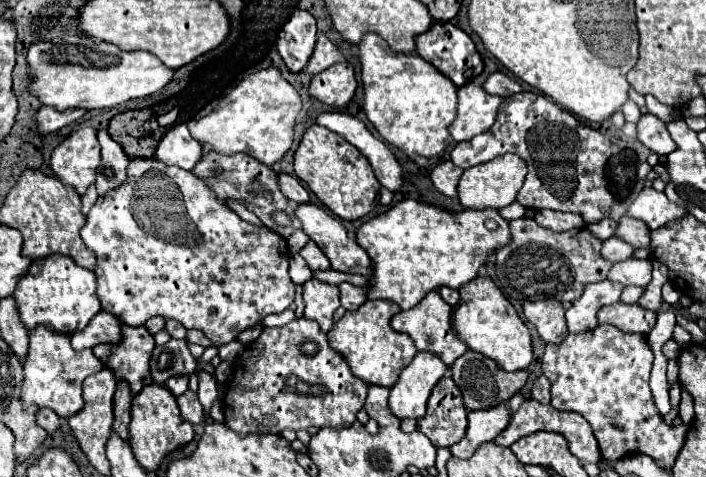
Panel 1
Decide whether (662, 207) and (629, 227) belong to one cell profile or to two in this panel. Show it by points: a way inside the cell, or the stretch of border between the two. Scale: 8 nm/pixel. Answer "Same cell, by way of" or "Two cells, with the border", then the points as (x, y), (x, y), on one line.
Two cells, with the border (627, 215), (631, 216), (632, 218), (643, 220), (644, 222), (646, 222), (646, 224), (648, 224), (648, 226), (653, 231)

